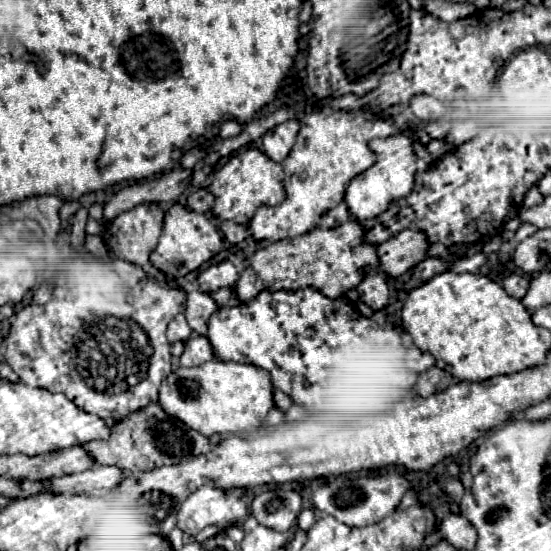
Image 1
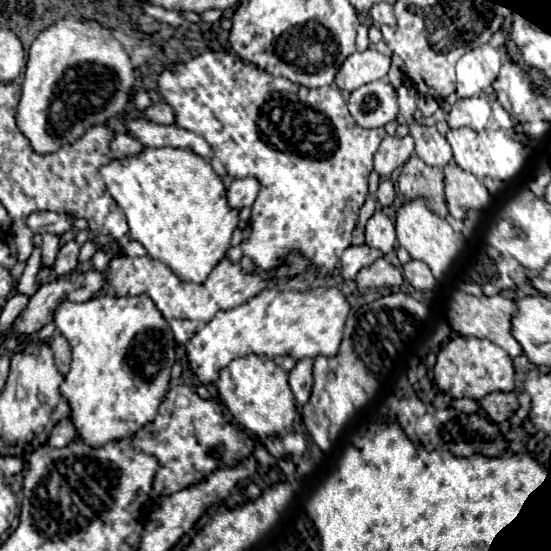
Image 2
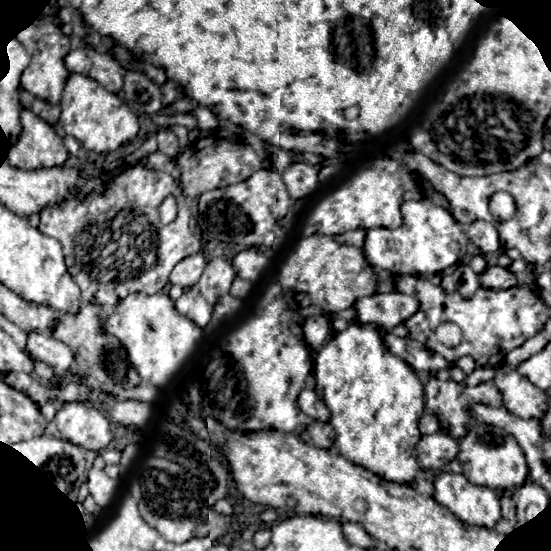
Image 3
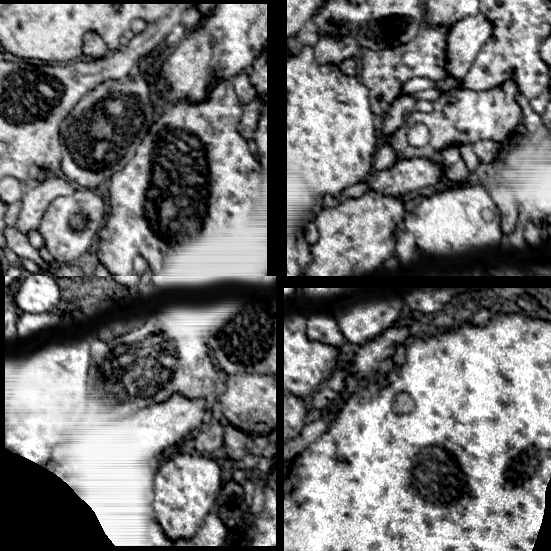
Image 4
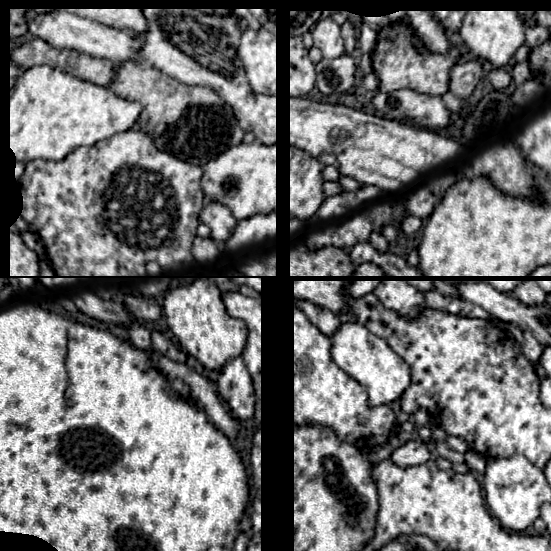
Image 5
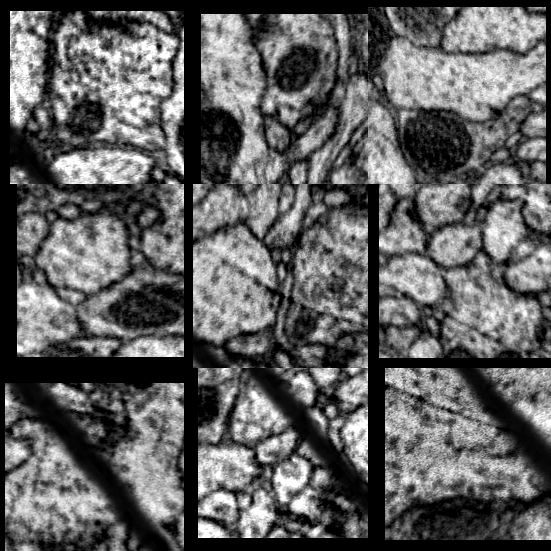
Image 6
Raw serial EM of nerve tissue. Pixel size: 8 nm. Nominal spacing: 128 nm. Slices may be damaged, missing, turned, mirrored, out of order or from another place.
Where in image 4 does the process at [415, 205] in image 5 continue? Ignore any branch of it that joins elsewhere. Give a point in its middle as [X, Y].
[250, 112]

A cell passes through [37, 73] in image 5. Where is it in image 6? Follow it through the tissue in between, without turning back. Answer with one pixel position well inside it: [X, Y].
[476, 88]

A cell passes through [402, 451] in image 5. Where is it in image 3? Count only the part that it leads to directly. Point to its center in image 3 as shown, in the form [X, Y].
[484, 236]

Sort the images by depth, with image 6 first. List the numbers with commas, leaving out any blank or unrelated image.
6, 2, 4, 3, 1, 5

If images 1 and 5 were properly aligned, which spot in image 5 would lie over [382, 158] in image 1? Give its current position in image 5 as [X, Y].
[376, 395]

